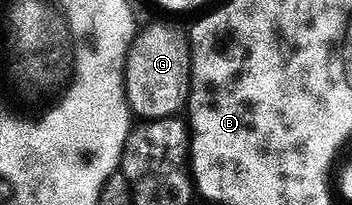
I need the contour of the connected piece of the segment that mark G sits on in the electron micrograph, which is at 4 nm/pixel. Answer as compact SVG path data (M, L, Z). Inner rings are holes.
M148 24L139 29L124 59L124 97L128 99L131 115L144 120L161 120L176 116L188 103L188 86L192 82L192 62L185 41L168 24Z

